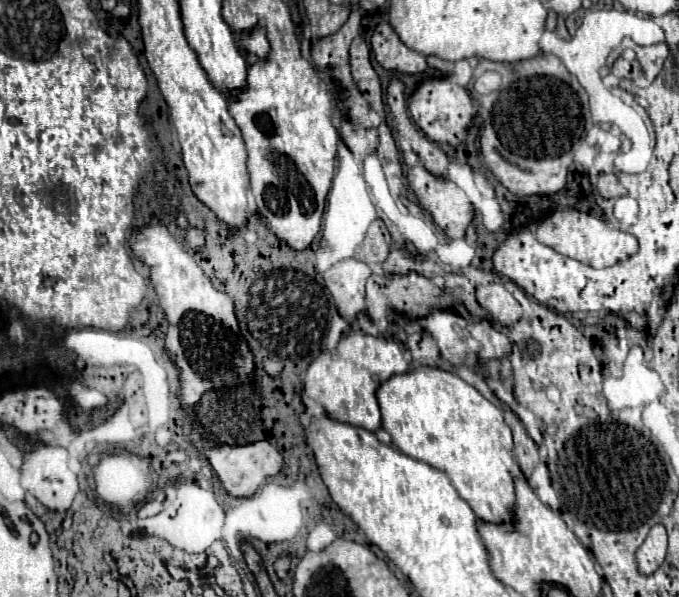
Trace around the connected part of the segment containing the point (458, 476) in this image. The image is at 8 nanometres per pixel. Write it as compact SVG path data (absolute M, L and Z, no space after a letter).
M414 366L406 374L394 374L376 390L378 406L382 412L382 428L390 434L392 446L402 454L422 460L442 472L454 482L458 494L470 504L474 514L490 524L514 522L516 490L514 490L514 440L512 430L504 420L498 406L488 402L474 386L464 382L460 376L432 366Z

